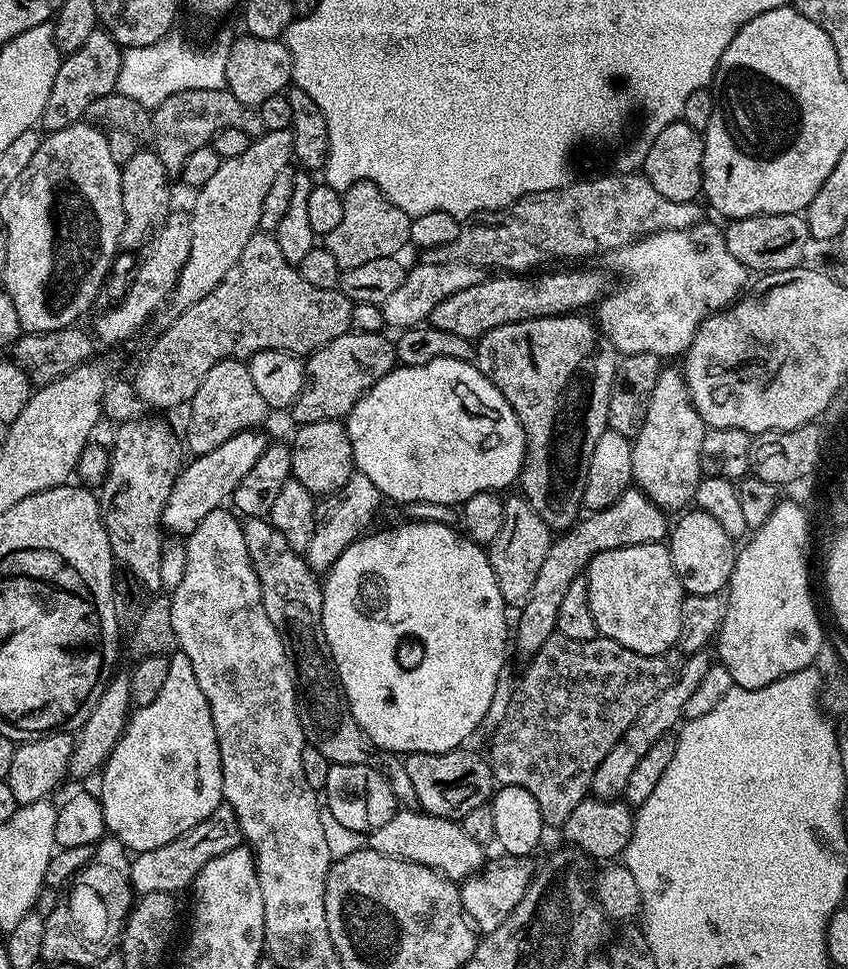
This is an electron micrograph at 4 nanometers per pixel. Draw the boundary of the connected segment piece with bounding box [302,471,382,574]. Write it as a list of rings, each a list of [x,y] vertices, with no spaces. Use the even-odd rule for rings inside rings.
[[[353,471],[350,478],[346,478],[346,486],[342,486],[337,492],[323,497],[317,503],[314,514],[314,535],[310,537],[310,546],[302,553],[304,560],[317,572],[326,574],[342,558],[342,554],[349,548],[355,540],[365,535],[368,523],[372,520],[372,515],[379,510],[382,505],[382,497],[378,486],[366,478],[366,474]]]

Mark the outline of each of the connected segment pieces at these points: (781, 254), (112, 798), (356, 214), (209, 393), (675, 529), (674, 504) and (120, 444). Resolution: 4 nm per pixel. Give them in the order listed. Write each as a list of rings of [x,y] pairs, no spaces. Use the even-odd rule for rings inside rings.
[[[801,213],[794,214],[762,214],[741,220],[733,220],[723,229],[726,250],[742,262],[752,274],[781,272],[791,268],[799,268],[805,263],[804,255],[808,252],[810,237],[808,221]]]
[[[173,652],[168,657],[168,665],[170,671],[158,698],[131,713],[127,728],[102,769],[102,790],[98,799],[105,815],[105,826],[133,853],[154,850],[158,846],[166,846],[166,842],[174,842],[174,838],[210,818],[224,799],[222,762],[210,702],[206,702],[206,694],[202,694],[202,686],[198,686],[198,678],[194,674],[194,666],[190,666],[190,658],[186,658],[184,652]]]
[[[359,180],[348,191],[343,193],[344,205],[342,206],[342,222],[330,230],[330,234],[323,237],[323,247],[334,254],[334,259],[343,270],[354,266],[363,266],[373,258],[386,258],[387,256],[399,257],[404,247],[409,247],[410,226],[413,217],[407,212],[398,210],[369,180]]]
[[[233,359],[210,366],[210,374],[202,378],[202,386],[198,386],[186,411],[188,411],[186,448],[193,457],[210,454],[210,450],[218,450],[218,446],[222,446],[222,442],[227,442],[229,438],[234,438],[234,434],[259,429],[260,423],[270,415],[266,398],[258,394],[254,381],[250,379],[247,363]]]
[[[688,510],[679,517],[680,520],[671,525],[670,539],[667,541],[668,553],[672,555],[674,570],[682,582],[685,593],[710,594],[711,596],[723,593],[728,587],[734,562],[738,551],[737,541],[732,539],[726,530],[722,530],[710,514],[699,510]]]
[[[661,367],[650,406],[646,406],[646,422],[632,440],[632,478],[665,514],[680,514],[695,501],[702,479],[700,455],[706,431],[704,419],[692,401],[688,383],[679,367]]]
[[[137,418],[123,421],[110,443],[108,472],[98,488],[100,511],[104,525],[110,538],[112,555],[115,563],[120,564],[144,588],[156,588],[160,584],[160,571],[164,564],[164,539],[160,519],[166,506],[166,498],[170,498],[170,490],[174,490],[174,482],[180,477],[180,469],[186,460],[186,452],[182,440],[172,433],[172,428],[164,420],[144,420]]]

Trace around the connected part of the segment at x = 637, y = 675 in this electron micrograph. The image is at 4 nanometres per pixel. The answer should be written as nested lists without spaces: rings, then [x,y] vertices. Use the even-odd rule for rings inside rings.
[[[557,634],[546,638],[527,664],[520,685],[513,690],[504,708],[504,717],[492,736],[486,759],[497,785],[509,784],[530,790],[542,810],[545,825],[563,826],[566,818],[570,818],[570,810],[589,795],[594,770],[598,770],[602,758],[614,750],[618,738],[630,730],[630,722],[642,714],[642,706],[674,683],[678,660],[672,654],[643,656],[599,634],[586,642]]]

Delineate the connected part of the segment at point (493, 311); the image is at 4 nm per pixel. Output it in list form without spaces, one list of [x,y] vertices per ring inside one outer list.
[[[572,266],[569,272],[546,272],[542,276],[536,276],[540,274],[496,274],[496,276],[491,280],[491,278],[485,278],[483,280],[478,281],[474,286],[466,286],[466,290],[458,290],[458,294],[450,294],[450,298],[442,298],[442,302],[438,302],[438,306],[434,306],[434,310],[430,310],[430,314],[427,318],[427,323],[432,324],[438,330],[447,330],[450,334],[458,334],[458,338],[466,338],[467,340],[471,340],[473,342],[480,339],[482,334],[486,334],[490,330],[494,330],[494,326],[506,326],[507,324],[513,324],[514,322],[522,322],[523,320],[537,320],[538,318],[542,318],[543,316],[566,316],[569,314],[578,314],[583,310],[588,310],[584,308],[588,308],[591,306],[599,305],[600,301],[604,299],[605,296],[608,295],[609,292],[613,291],[614,283],[612,284],[612,280],[607,276],[606,273],[603,272],[600,268],[580,268],[584,266]]]

